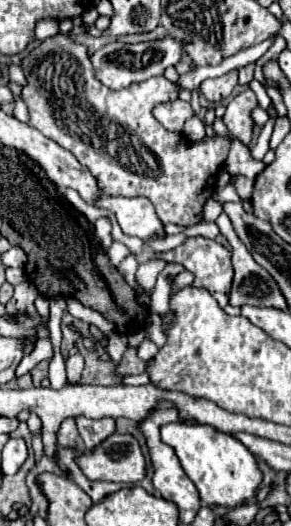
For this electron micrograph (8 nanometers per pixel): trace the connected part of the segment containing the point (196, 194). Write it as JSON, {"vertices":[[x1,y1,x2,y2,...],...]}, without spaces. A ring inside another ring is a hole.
{"vertices":[[58,31,56,35,36,43,34,51,28,51,28,55,20,63,26,77,26,85,22,85,20,99,26,103,30,113,28,125,38,129,44,137,50,137,54,143,62,145,62,149,70,151,80,165,86,165,86,169,94,173,94,179,98,181,98,189,102,189,102,193,148,197,156,207,156,215,164,225,174,223,182,227,192,227,202,223,204,203,216,191,216,175,224,167,224,161,230,151,230,143,234,139,244,143,246,147,252,143,252,135,256,127,252,113,258,107,258,99,254,91,248,87,228,103,226,107,228,135,212,135,212,137,206,135,202,141,188,141,182,133,168,131,154,117,154,107,178,99,176,87,166,77,152,77,150,81,130,85,120,91,108,89,94,77,94,67,90,61,88,47,72,41,72,35,74,31,70,33]]}

